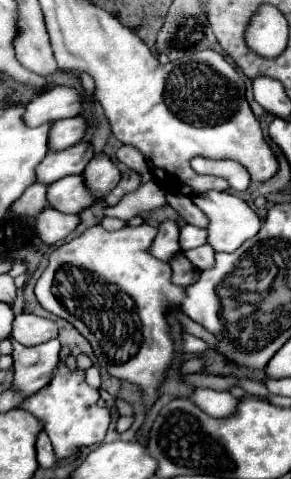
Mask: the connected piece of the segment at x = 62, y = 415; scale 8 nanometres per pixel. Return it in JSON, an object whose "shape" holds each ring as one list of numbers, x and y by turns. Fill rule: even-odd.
{"shape":[[62,349,62,353,60,353,62,363,60,363,60,369,58,369,56,377,52,379,52,383,46,385,40,393,26,399,22,405,22,409,28,409,32,415,36,415,44,421,46,433,50,435,54,451,60,459,72,457,74,453,78,453,80,447,92,447,92,445,102,443,106,429,110,425,110,415,106,409,100,409,96,405,100,395,96,389,92,389,84,381,84,371,80,371,80,369,70,371,66,367,64,359,68,353,70,353,68,349]]}

